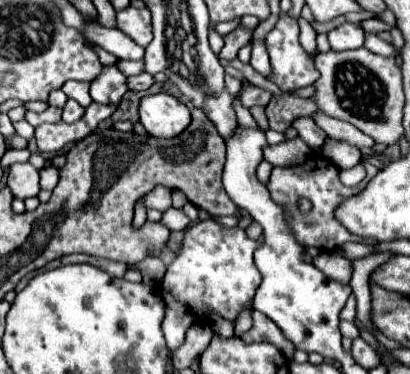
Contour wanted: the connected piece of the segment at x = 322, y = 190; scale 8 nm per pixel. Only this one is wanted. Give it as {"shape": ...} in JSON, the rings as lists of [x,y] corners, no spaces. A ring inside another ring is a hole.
{"shape":[[[311,154],[303,164],[299,166],[289,166],[289,168],[279,168],[275,166],[271,170],[271,176],[269,176],[269,182],[267,182],[267,188],[273,196],[273,200],[279,200],[279,204],[283,204],[287,210],[289,210],[289,224],[293,228],[293,234],[297,236],[297,240],[303,244],[303,246],[315,246],[315,248],[321,248],[321,250],[327,250],[327,252],[333,252],[335,248],[339,248],[341,244],[345,242],[361,242],[361,244],[367,244],[367,246],[377,246],[379,242],[377,240],[369,240],[369,238],[361,238],[361,236],[355,236],[351,234],[347,228],[343,228],[343,224],[335,218],[335,210],[339,208],[339,204],[345,200],[345,198],[351,198],[355,194],[359,194],[367,182],[379,172],[373,164],[365,164],[367,168],[367,178],[363,182],[359,182],[355,188],[347,188],[341,184],[339,180],[339,170],[335,164],[331,164],[323,154]],[[299,198],[307,198],[311,202],[311,210],[309,212],[301,212],[299,210]]]}

